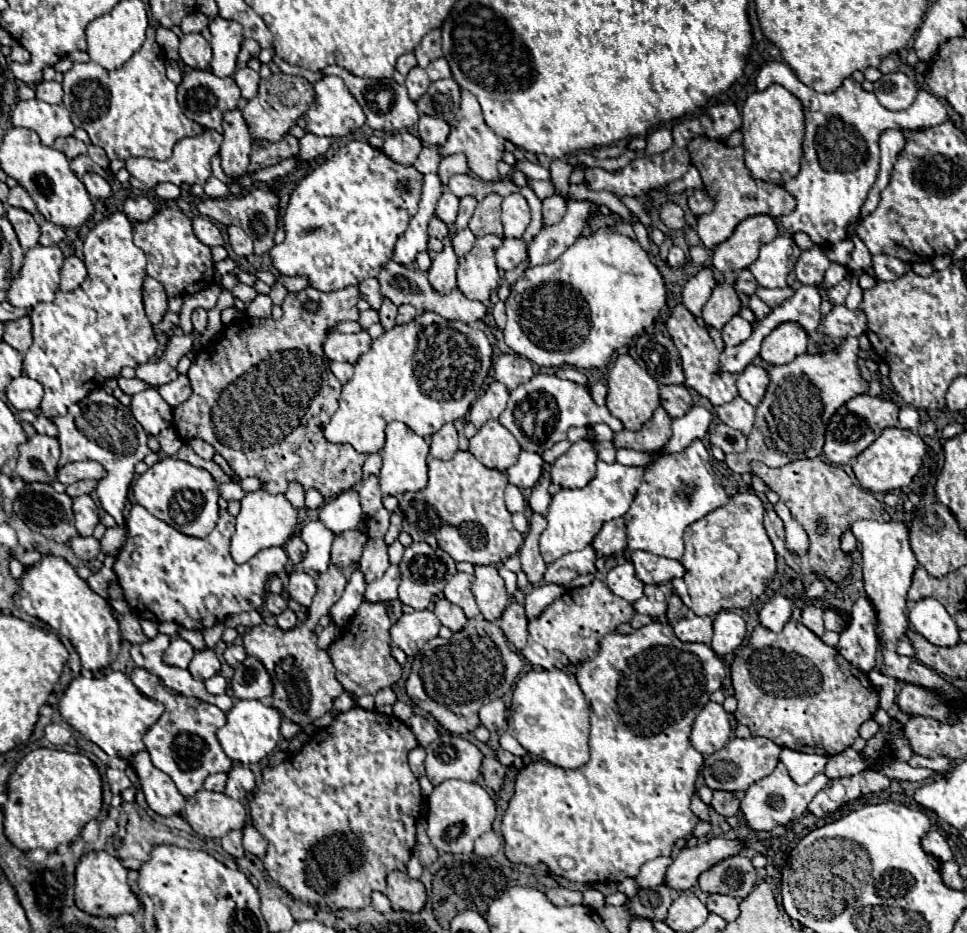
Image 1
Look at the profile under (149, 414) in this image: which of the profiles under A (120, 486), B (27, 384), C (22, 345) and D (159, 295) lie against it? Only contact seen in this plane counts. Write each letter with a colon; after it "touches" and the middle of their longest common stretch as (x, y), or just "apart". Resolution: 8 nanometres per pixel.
A: touches (137, 421)
B: apart
C: apart
D: apart

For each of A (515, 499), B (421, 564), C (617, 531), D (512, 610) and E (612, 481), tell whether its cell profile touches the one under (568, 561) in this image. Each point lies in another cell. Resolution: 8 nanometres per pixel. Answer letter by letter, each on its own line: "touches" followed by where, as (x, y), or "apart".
A: apart
B: apart
C: touches (595, 552)
D: apart
E: touches (568, 553)

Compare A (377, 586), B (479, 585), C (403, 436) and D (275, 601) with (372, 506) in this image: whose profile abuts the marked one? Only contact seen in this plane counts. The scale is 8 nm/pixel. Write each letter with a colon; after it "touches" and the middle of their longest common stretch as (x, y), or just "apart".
A: apart
B: apart
C: touches (379, 485)
D: apart

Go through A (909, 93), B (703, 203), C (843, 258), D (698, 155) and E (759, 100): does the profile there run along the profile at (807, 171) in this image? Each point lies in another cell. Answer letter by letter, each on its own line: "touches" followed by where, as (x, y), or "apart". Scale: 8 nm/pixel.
A: touches (892, 109)
B: apart
C: touches (835, 243)
D: touches (793, 197)
E: touches (804, 121)

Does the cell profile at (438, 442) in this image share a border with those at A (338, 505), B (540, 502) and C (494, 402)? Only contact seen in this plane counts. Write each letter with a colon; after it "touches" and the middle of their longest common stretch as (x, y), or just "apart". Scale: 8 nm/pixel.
A: apart
B: apart
C: apart

